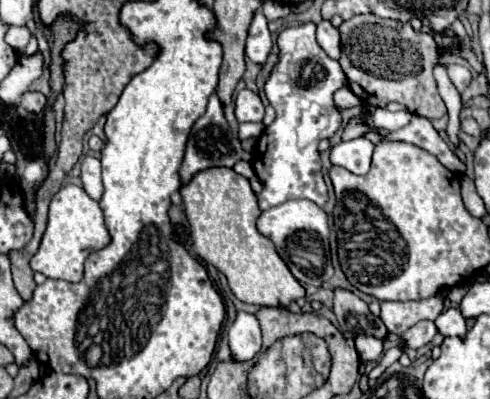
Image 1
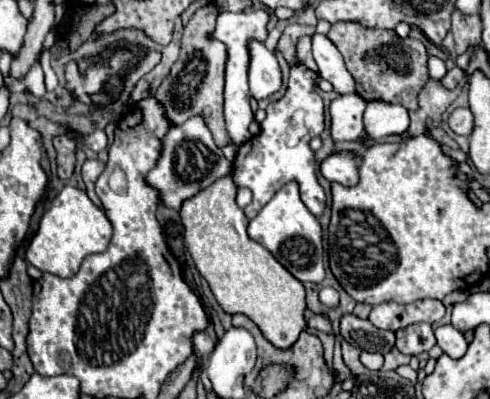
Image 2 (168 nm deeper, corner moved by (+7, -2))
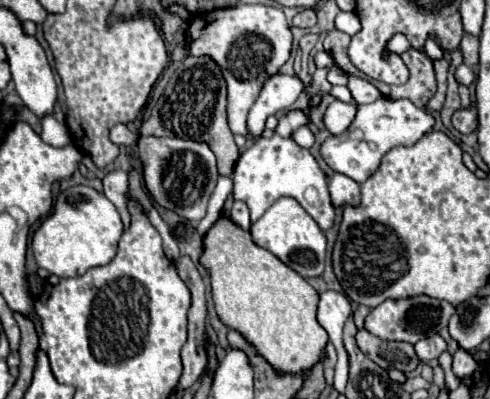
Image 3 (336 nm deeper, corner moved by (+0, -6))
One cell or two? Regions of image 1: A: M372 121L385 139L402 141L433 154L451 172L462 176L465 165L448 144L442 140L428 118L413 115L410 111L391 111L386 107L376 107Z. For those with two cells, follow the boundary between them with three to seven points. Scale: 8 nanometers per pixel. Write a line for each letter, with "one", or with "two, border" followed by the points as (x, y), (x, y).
A: two, border (413, 115), (405, 125), (395, 131), (379, 130)

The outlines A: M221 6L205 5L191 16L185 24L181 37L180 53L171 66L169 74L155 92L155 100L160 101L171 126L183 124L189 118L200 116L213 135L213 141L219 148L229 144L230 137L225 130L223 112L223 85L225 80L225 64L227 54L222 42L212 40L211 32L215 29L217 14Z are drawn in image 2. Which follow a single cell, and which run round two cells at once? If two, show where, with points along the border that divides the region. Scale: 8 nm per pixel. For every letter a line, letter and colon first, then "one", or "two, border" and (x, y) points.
A: one

